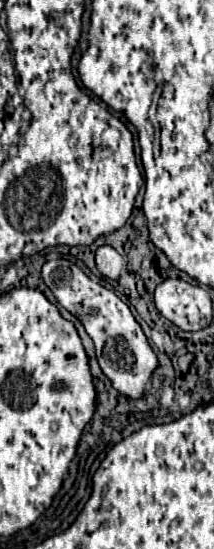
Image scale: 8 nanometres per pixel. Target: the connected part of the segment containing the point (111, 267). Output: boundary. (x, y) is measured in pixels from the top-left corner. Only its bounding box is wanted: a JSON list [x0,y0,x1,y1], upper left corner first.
[97,245,125,279]

